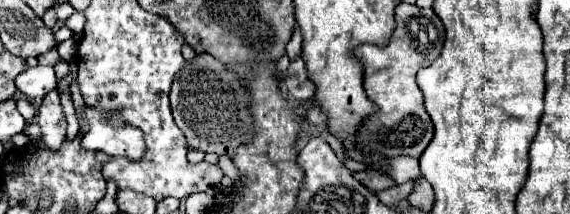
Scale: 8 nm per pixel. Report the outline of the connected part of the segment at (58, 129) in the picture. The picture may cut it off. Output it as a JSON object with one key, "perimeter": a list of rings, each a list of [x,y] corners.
{"perimeter":[[[50,91],[42,107],[38,109],[38,125],[42,127],[42,143],[46,143],[50,149],[58,149],[62,141],[66,139],[66,117],[60,107],[58,91]]]}

